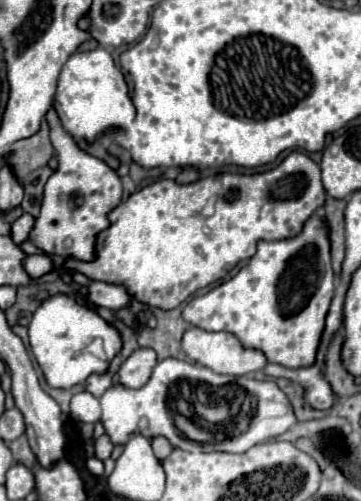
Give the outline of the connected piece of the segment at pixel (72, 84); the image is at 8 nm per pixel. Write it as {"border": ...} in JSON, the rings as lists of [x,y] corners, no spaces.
{"border":[[[102,47],[84,53],[74,53],[66,61],[58,79],[54,109],[58,111],[62,127],[74,139],[80,137],[88,143],[94,143],[110,129],[124,129],[124,125],[130,125],[136,115],[136,107],[130,99],[124,75],[114,65],[112,55]]]}

